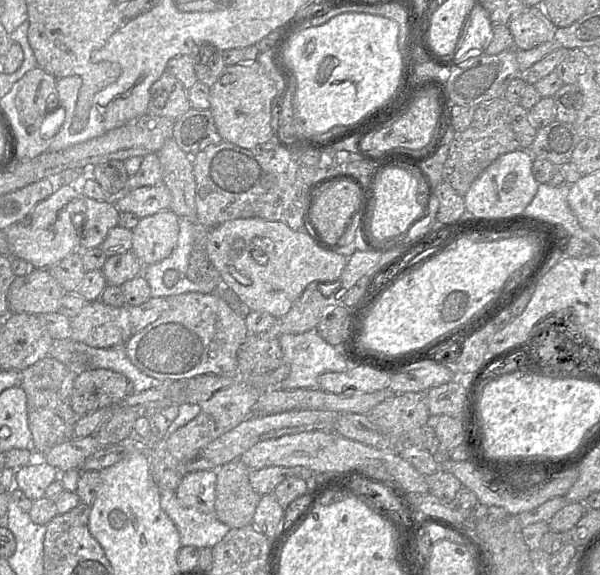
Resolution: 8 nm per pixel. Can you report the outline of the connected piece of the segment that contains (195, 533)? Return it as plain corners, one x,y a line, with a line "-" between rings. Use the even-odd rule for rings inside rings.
160,490
160,506
176,526
181,546
212,548
231,530
214,513
182,505
175,491

